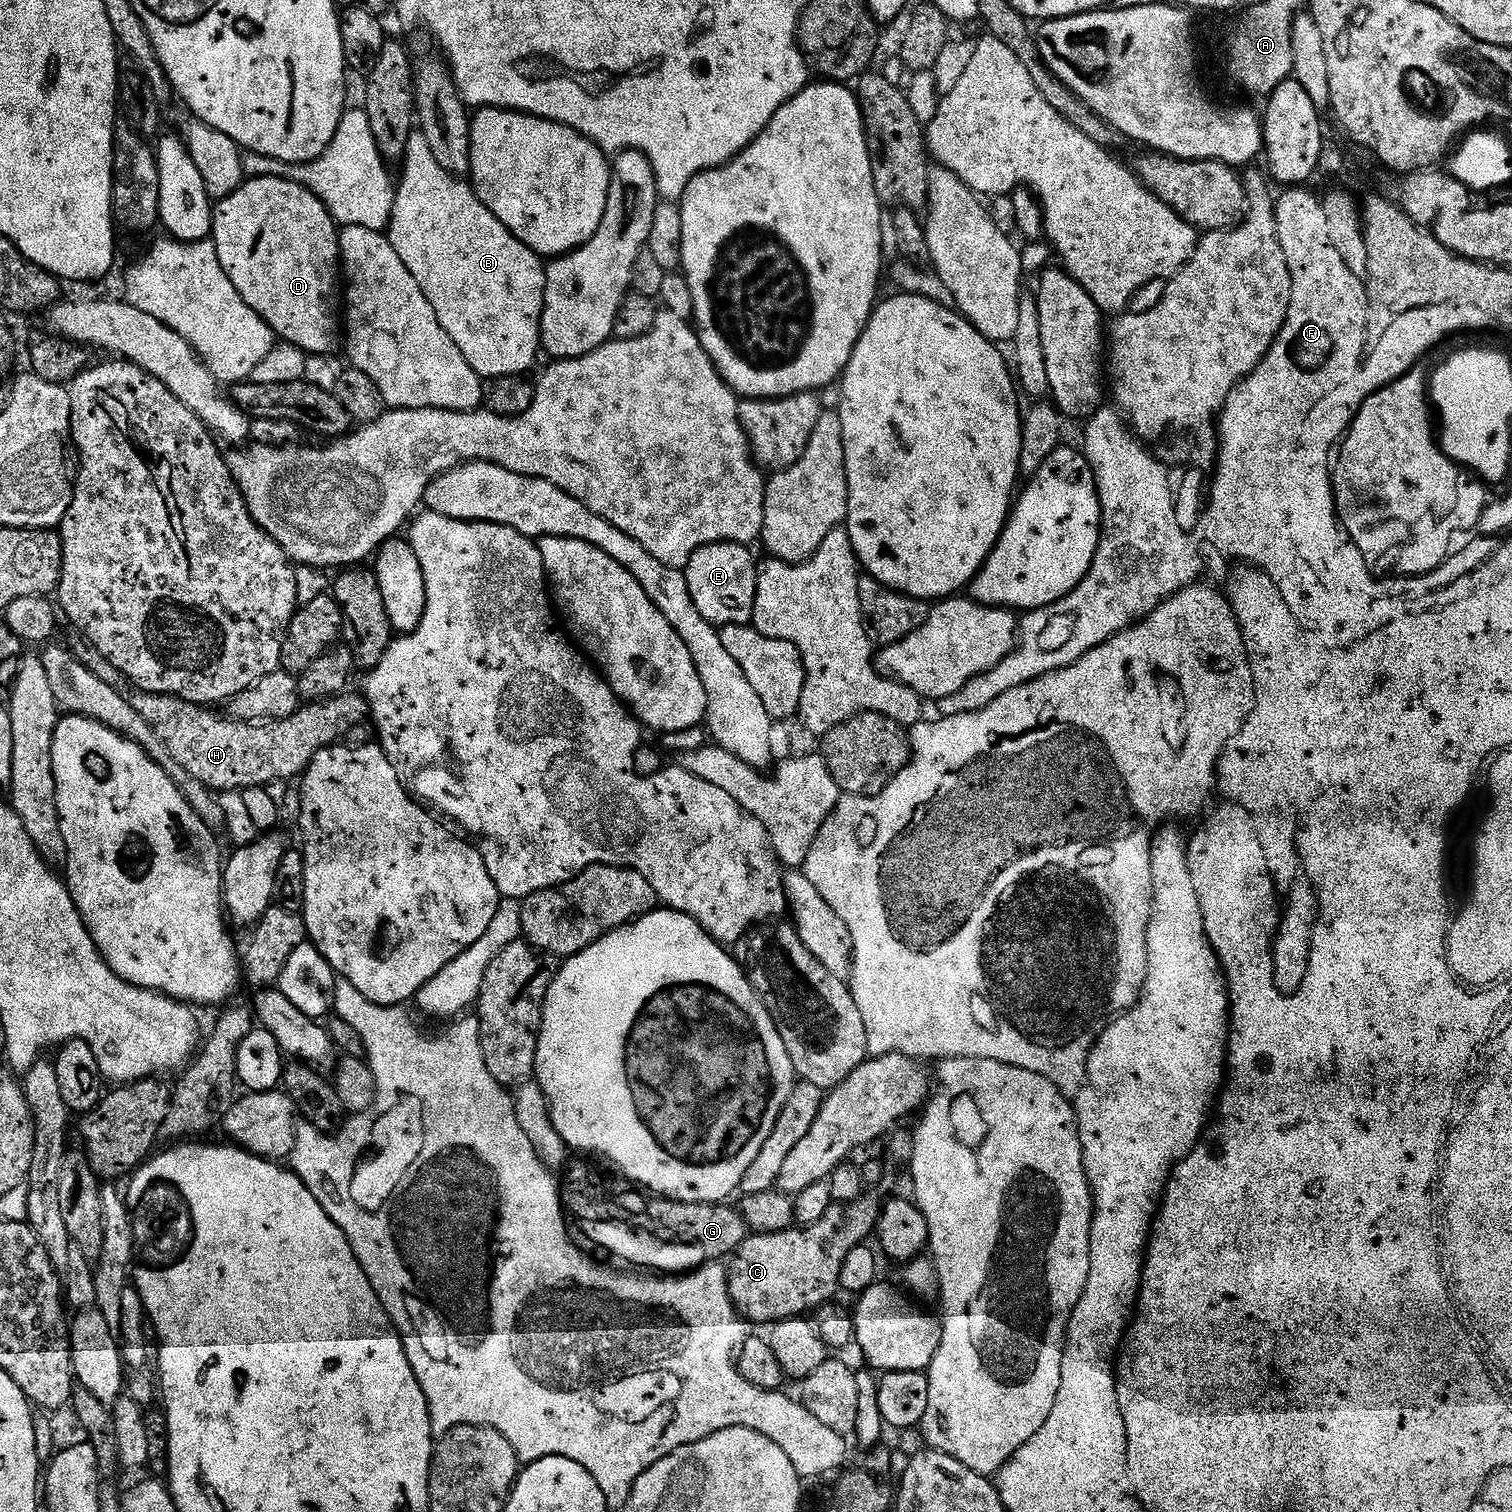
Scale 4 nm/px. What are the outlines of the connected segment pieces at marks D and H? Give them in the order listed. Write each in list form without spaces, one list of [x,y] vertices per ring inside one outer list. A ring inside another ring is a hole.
[[[283,176],[245,179],[234,194],[215,201],[210,243],[216,247],[218,262],[250,306],[272,327],[285,344],[298,346],[306,354],[324,358],[342,344],[342,316],[336,313],[336,280],[342,276],[338,225],[322,201],[310,190]]]
[[[80,642],[77,648],[74,648],[74,655],[77,660],[82,662],[82,666],[86,666],[86,670],[90,670],[90,674],[94,674],[94,678],[102,678],[102,682],[106,682],[106,686],[112,686],[118,694],[124,696],[130,706],[134,706],[134,710],[138,710],[138,714],[142,714],[142,718],[146,718],[146,722],[154,730],[154,734],[158,734],[158,738],[166,746],[169,757],[174,761],[176,765],[188,776],[191,776],[193,780],[202,782],[207,788],[212,789],[213,793],[221,794],[220,792],[232,792],[237,788],[237,790],[243,790],[246,788],[263,788],[265,786],[272,786],[275,780],[292,780],[295,781],[297,777],[303,773],[304,769],[308,767],[308,763],[313,760],[317,754],[320,753],[323,748],[330,748],[339,745],[341,741],[345,739],[348,730],[353,729],[354,726],[365,723],[369,719],[370,713],[368,711],[368,702],[363,695],[357,694],[355,696],[352,690],[349,690],[341,695],[332,696],[328,700],[318,700],[315,702],[308,702],[301,706],[297,712],[294,713],[290,718],[282,718],[281,720],[265,720],[263,722],[257,722],[254,720],[233,720],[227,715],[221,714],[219,716],[219,711],[213,710],[211,707],[202,704],[192,704],[188,700],[183,700],[177,696],[163,696],[157,692],[141,692],[139,690],[134,690],[134,685],[131,680],[125,678],[122,674],[122,670],[118,670],[112,663],[106,659],[99,650],[95,648],[94,645],[87,642]]]

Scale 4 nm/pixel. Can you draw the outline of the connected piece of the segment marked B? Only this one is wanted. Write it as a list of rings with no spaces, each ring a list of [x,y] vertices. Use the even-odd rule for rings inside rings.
[[[423,134],[413,135],[412,143],[404,151],[402,167],[404,173],[398,176],[386,235],[394,250],[398,250],[398,258],[406,262],[406,270],[410,270],[418,286],[422,286],[422,294],[426,294],[430,306],[434,306],[442,330],[454,338],[454,346],[462,350],[462,358],[466,358],[485,381],[531,373],[536,355],[542,352],[540,319],[544,309],[546,264],[540,253],[514,238],[514,234],[490,214],[467,179],[453,176],[440,165]]]

